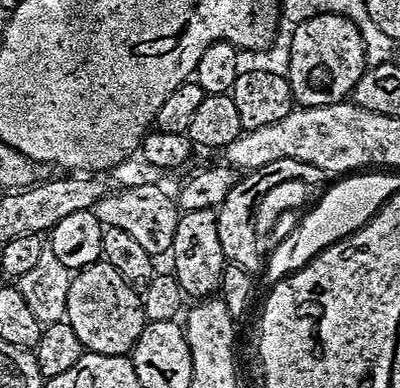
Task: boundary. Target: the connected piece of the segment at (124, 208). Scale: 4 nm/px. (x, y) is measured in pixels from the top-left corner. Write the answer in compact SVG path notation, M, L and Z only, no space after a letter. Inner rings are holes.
M163 184L113 188L105 192L104 197L96 204L94 212L101 225L119 227L122 231L128 232L152 258L159 258L159 253L167 254L171 250L174 230L178 227L181 215L173 194L171 197L164 188Z

